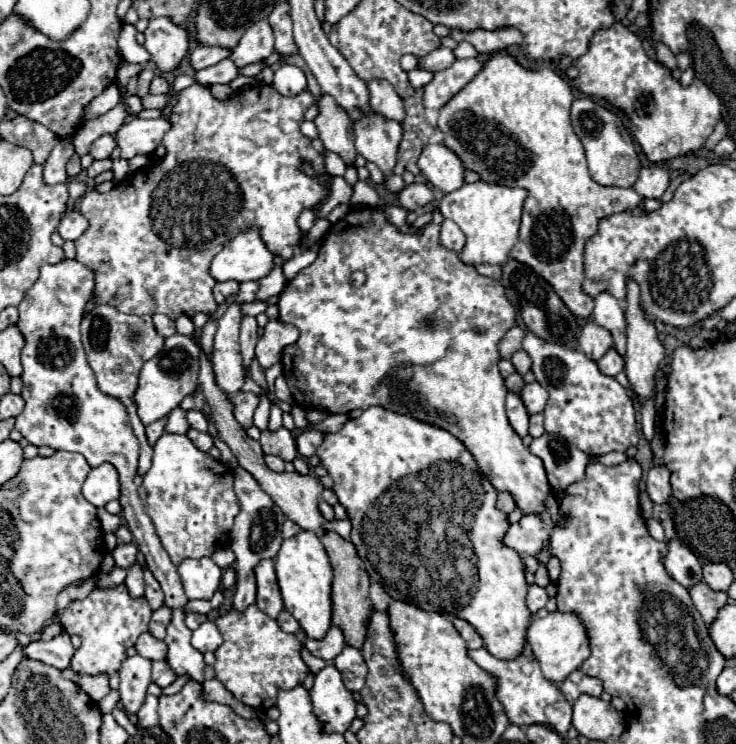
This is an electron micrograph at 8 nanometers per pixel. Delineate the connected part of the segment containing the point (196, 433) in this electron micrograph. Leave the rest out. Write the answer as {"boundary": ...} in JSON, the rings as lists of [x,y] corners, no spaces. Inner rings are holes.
{"boundary":[[[190,428],[186,436],[188,436],[200,450],[204,450],[204,452],[208,452],[208,450],[214,446],[214,438],[212,438],[208,432],[200,432],[200,430]]]}

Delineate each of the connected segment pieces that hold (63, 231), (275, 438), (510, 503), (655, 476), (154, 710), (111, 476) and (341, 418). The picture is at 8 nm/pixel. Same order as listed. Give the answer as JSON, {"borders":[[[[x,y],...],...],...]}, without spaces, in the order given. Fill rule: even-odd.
{"borders":[[[[78,210],[68,212],[58,226],[58,232],[64,240],[78,240],[86,230],[88,230],[88,220]]],[[[284,426],[280,430],[264,430],[260,436],[260,444],[264,454],[276,454],[282,460],[294,460],[298,456],[298,448],[296,448],[296,440],[294,434],[290,430],[286,430]]],[[[500,492],[500,494],[498,494],[498,500],[496,500],[496,508],[502,510],[504,514],[510,514],[510,512],[516,508],[514,498],[512,498],[508,492]]],[[[654,466],[648,472],[646,492],[654,504],[666,504],[672,498],[672,484],[670,484],[670,470],[666,466]]],[[[146,694],[146,700],[138,710],[138,726],[152,728],[156,724],[158,724],[158,698],[152,694]]],[[[112,464],[92,468],[88,478],[84,480],[82,494],[96,508],[106,506],[110,500],[116,500],[120,496],[120,480],[116,468]]],[[[330,414],[326,420],[314,424],[312,428],[314,428],[314,430],[320,430],[320,432],[324,432],[324,434],[328,434],[328,432],[338,432],[338,430],[344,426],[344,422],[348,422],[348,418],[350,418],[348,414]]]]}

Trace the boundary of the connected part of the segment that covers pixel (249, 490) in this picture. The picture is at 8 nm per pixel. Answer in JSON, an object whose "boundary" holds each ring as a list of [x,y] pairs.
{"boundary":[[[242,466],[234,470],[234,490],[240,500],[240,514],[236,516],[234,528],[230,532],[230,548],[236,554],[236,594],[234,610],[244,612],[256,602],[256,574],[254,568],[264,558],[274,558],[282,544],[282,524],[286,520],[284,512],[274,504],[274,500],[260,488],[258,480],[248,474]]]}

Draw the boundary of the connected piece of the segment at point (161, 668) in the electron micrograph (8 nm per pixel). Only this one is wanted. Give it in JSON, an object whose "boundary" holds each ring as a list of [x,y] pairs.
{"boundary":[[[154,660],[152,662],[152,682],[158,684],[160,688],[170,686],[178,676],[174,674],[174,670],[168,666],[166,660]]]}

